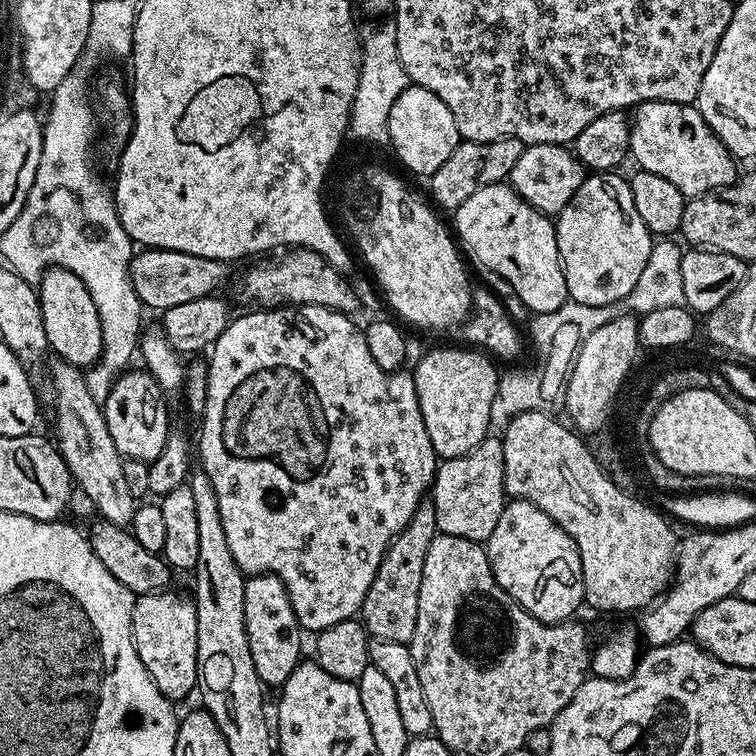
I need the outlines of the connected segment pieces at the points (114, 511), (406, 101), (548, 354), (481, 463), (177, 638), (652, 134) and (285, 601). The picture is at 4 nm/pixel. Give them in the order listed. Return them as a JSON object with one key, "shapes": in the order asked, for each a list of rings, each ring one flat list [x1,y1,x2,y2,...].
{"shapes":[[[59,358,53,359,52,369,46,372,52,379,52,388,56,391,56,436,54,443,60,449,62,458,70,470,75,487,84,491,84,496,96,507,97,517,111,524,131,525,138,497,130,494,126,483,125,457,121,456,110,430,106,426,104,409,90,394,86,386,84,372]],[[410,86,398,94,398,102,390,109,388,123,388,144,396,151,396,156,416,176,430,178,450,154,460,145,458,126,454,122,454,114,450,114,450,106,425,88]],[[565,302,558,310,537,313,529,323,532,334,532,361,525,368,520,366,509,367,508,373,500,376,500,386,498,389,498,404,505,408,508,414,518,412,550,412,555,413,564,403,566,386,572,373,572,367,576,361,576,355,580,353,582,342,598,330,598,326,606,326,610,322,614,312,611,307,599,308,598,306,586,306,585,304,574,304]],[[489,434,482,442,478,442,478,446,474,446,474,450,458,458,439,461,436,479,433,480,430,489,430,499,436,511,436,527,443,535,487,542,490,534,494,534,494,526,498,526,498,518,502,518,502,510,506,503,503,445,504,441,499,435]],[[173,590,152,592,149,596,135,597,132,606,132,641,138,650,138,658,142,658,142,666,154,678,154,686,162,690,167,700,179,702,197,691,196,667,198,666,198,618,196,617,196,601,191,595,183,596]],[[648,100,644,104,637,104,630,116,630,142,628,151,631,159,637,160,639,167,650,174,659,174,674,186,685,198,700,196,704,192,712,192,715,188,727,188,728,185,737,183,737,161,722,146,722,142,706,126,706,118,702,118,700,109,695,103,679,104,678,102,662,102,661,100]],[[248,576,244,582,244,617,246,638,250,642,250,654,254,654,254,670,266,686,282,686,286,678,301,663,300,636,302,629,290,606,290,594,277,576]]]}

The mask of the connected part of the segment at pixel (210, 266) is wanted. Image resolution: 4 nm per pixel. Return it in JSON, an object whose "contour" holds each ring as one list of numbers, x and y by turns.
{"contour":[[144,248,137,251,128,265,134,294,138,294,145,309,152,311,153,308,156,314,170,310,170,306,194,302,194,298,215,296,228,279,233,279,231,263,214,258,198,258,198,254,182,254,178,250,165,248]]}

